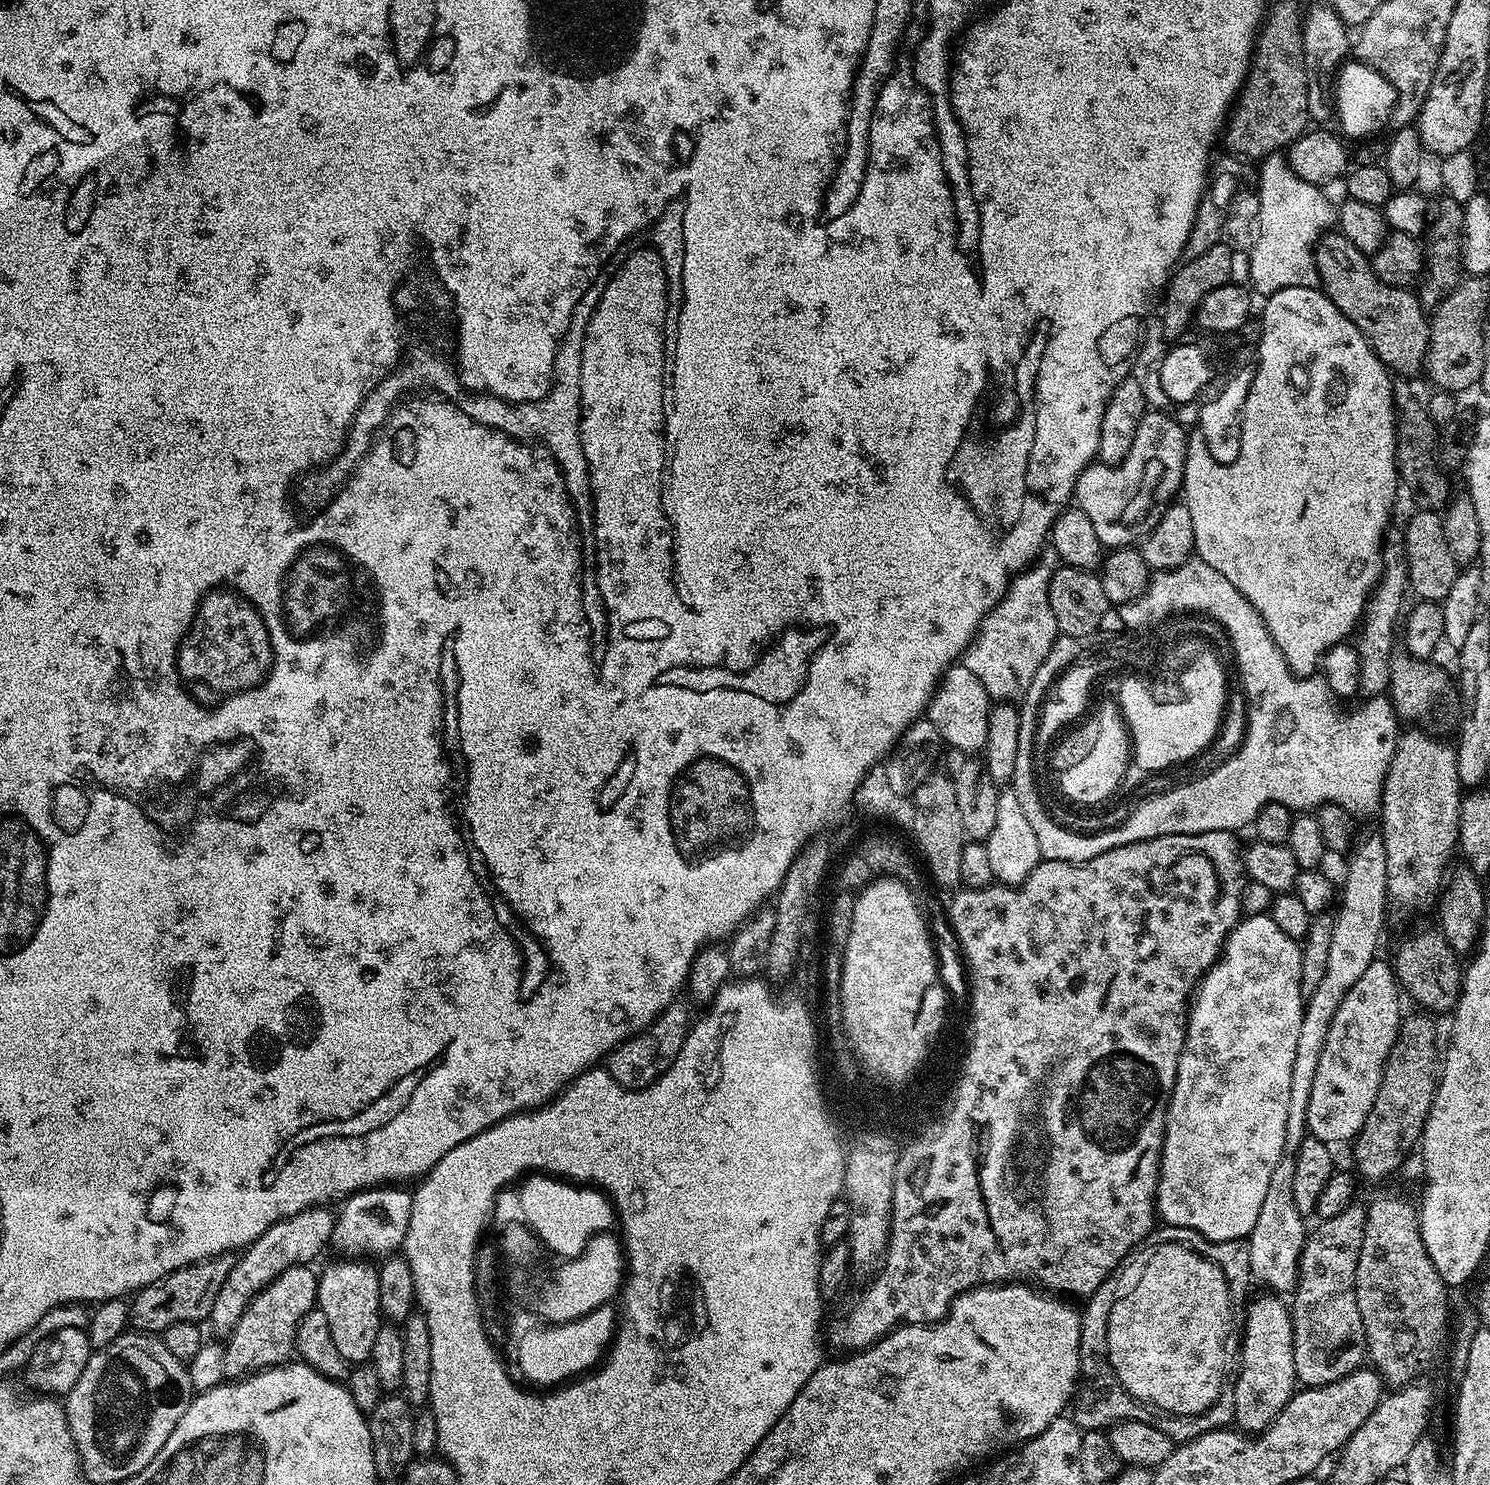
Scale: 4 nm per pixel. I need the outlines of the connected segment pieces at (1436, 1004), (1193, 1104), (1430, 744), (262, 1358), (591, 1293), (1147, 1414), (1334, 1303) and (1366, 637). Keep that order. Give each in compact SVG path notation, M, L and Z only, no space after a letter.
M1436 926L1420 928L1417 932L1410 933L1405 940L1397 942L1396 949L1393 950L1392 956L1390 955L1390 963L1401 989L1407 995L1409 992L1424 1007L1421 1009L1432 1014L1448 1014L1455 1008L1464 981L1460 960L1461 957L1448 945Z
M1245 915L1232 929L1219 960L1200 980L1188 1009L1188 1029L1182 1054L1178 1058L1178 1074L1168 1102L1168 1117L1164 1123L1164 1145L1160 1151L1160 1177L1156 1187L1156 1210L1164 1224L1189 1228L1202 1234L1205 1240L1214 1242L1242 1240L1252 1235L1254 1222L1258 1222L1262 1202L1266 1199L1266 1190L1270 1190L1270 1178L1274 1174L1274 1166L1278 1166L1278 1162L1286 1154L1284 1143L1290 1098L1290 1070L1294 1070L1294 1049L1298 1046L1298 1026L1302 1011L1300 950L1301 945L1297 941L1282 934L1282 930L1274 926L1271 915Z
M1428 730L1401 731L1396 738L1394 758L1390 762L1390 770L1386 774L1384 793L1380 803L1378 821L1384 829L1384 845L1386 846L1386 878L1388 879L1388 899L1400 908L1428 908L1437 903L1442 883L1449 869L1452 852L1457 851L1458 810L1462 785L1458 778L1456 765L1456 749L1451 743L1431 736Z
M299 1264L282 1270L251 1300L226 1340L226 1377L243 1378L262 1368L285 1363L296 1347L298 1322L311 1308L317 1307L318 1272L315 1267Z
M610 1232L595 1235L581 1256L563 1261L560 1263L562 1265L546 1276L534 1278L528 1284L526 1277L520 1277L514 1284L518 1289L514 1294L515 1298L522 1299L526 1309L536 1312L544 1319L541 1321L550 1324L576 1320L606 1303L611 1303L613 1297L619 1295L626 1274L623 1245L612 1235Z
M1103 1291L1095 1292L1093 1296L1087 1297L1086 1304L1088 1309L1083 1309L1082 1319L1080 1321L1080 1379L1076 1385L1074 1399L1070 1404L1070 1418L1082 1430L1108 1430L1114 1424L1121 1424L1122 1422L1146 1422L1150 1426L1154 1426L1158 1430L1162 1430L1162 1434L1166 1434L1166 1438L1172 1440L1173 1445L1179 1446L1190 1442L1194 1438L1198 1438L1207 1432L1218 1432L1227 1429L1229 1425L1236 1419L1234 1414L1234 1394L1231 1390L1221 1391L1212 1407L1206 1409L1198 1416L1176 1416L1174 1413L1168 1413L1164 1409L1151 1407L1145 1403L1140 1403L1130 1395L1120 1384L1115 1372L1112 1369L1110 1361L1106 1353L1102 1350L1100 1343L1093 1342L1095 1336L1102 1331L1102 1321L1104 1320L1107 1305L1105 1303L1105 1293Z
M1363 1203L1349 1204L1342 1214L1321 1219L1304 1242L1290 1311L1296 1379L1309 1388L1338 1382L1338 1378L1346 1378L1366 1360L1362 1314L1358 1314L1356 1297L1356 1267L1358 1254L1362 1254L1365 1211Z
M1392 526L1389 527L1384 538L1384 568L1380 572L1380 582L1376 585L1369 599L1363 621L1358 628L1358 635L1354 640L1354 647L1361 664L1361 685L1382 684L1384 686L1388 684L1390 666L1394 655L1392 639L1395 636L1397 639L1398 621L1406 608L1404 591L1407 593L1409 588L1404 534L1399 527Z

